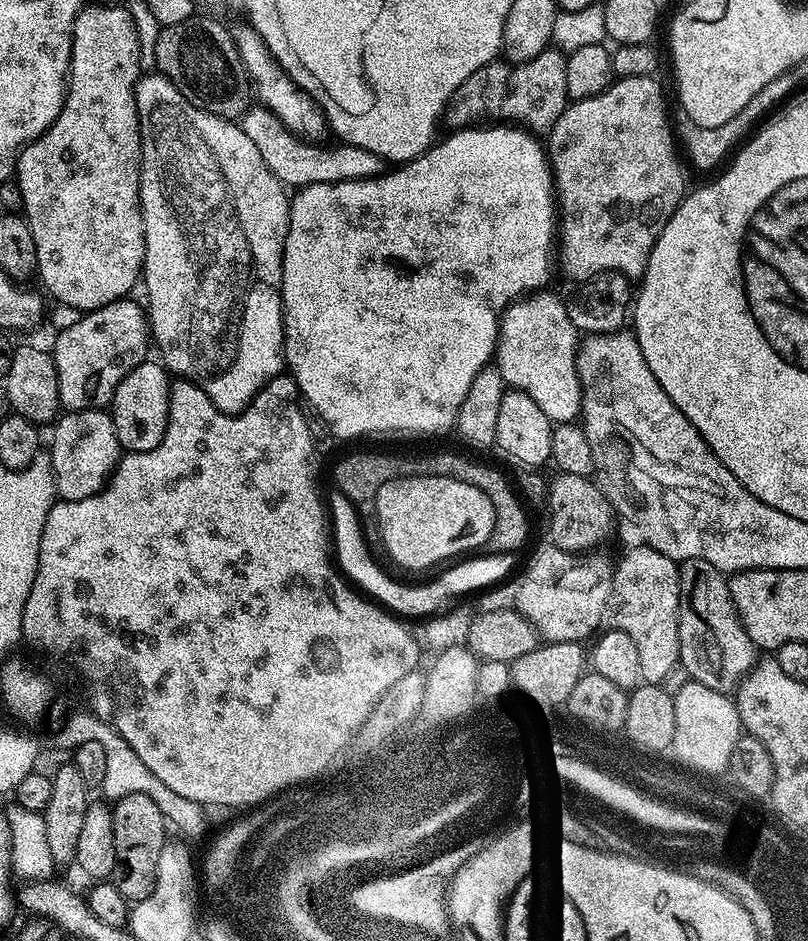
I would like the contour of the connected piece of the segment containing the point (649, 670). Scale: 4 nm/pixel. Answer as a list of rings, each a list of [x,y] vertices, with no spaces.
[[[643,542],[625,552],[622,562],[617,563],[613,571],[610,595],[604,611],[604,624],[607,629],[625,632],[631,637],[638,649],[640,677],[647,684],[663,683],[679,663],[679,604],[680,570],[677,561]]]

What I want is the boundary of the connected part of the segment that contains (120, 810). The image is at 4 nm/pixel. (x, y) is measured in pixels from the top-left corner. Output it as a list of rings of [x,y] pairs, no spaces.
[[[144,793],[128,794],[117,799],[112,808],[114,822],[114,854],[116,871],[114,883],[125,900],[139,902],[155,890],[156,867],[158,858],[166,841],[164,827],[166,821],[161,810],[158,810],[153,799]]]

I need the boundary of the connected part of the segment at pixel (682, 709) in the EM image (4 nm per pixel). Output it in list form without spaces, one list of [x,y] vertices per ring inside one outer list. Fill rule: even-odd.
[[[689,679],[674,697],[674,736],[681,749],[686,751],[686,759],[700,767],[713,769],[731,765],[736,743],[742,735],[740,715],[733,697],[718,689],[710,689],[693,679]]]

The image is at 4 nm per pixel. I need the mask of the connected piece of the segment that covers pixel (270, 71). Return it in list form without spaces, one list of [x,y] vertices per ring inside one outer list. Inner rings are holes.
[[[244,26],[239,33],[235,33],[236,49],[244,63],[244,69],[249,80],[252,81],[254,96],[263,107],[274,113],[282,122],[282,126],[290,129],[294,135],[305,142],[320,142],[324,135],[329,135],[328,117],[324,109],[316,103],[311,92],[305,92],[299,84],[295,84],[286,69],[272,57],[272,51],[266,46],[263,38],[257,34],[255,28]]]

